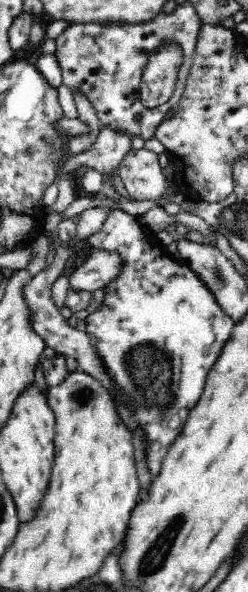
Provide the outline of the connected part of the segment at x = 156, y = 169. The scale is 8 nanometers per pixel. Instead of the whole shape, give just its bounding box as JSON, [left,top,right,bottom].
[118,148,170,200]

